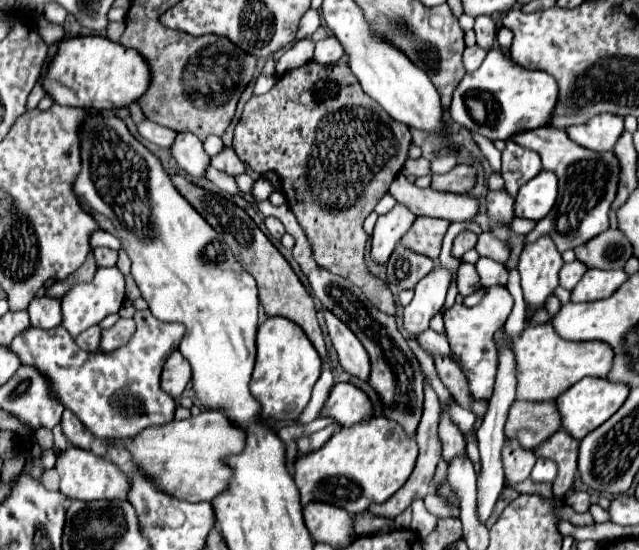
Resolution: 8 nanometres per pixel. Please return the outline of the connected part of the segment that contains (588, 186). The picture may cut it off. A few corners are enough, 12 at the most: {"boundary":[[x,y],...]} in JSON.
{"boundary":[[566,131],[512,137],[558,175],[558,199],[524,245],[562,253],[608,229],[620,181],[612,151]]}

